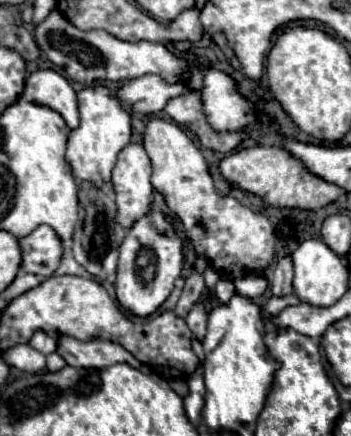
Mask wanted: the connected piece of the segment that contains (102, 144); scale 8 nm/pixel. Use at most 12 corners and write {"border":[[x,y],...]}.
{"border":[[106,86],[78,92],[66,160],[76,180],[110,190],[130,114]]}

